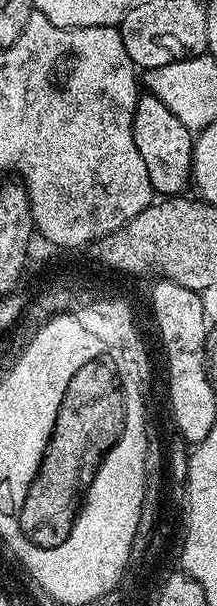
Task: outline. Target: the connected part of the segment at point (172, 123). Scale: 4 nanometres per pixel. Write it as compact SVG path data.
M141 95L138 96L135 107L133 134L135 147L139 147L139 155L143 155L143 163L147 167L154 194L184 194L190 188L193 179L194 130L183 127L183 123L179 123L179 119L171 115L171 110L159 103L159 99Z

